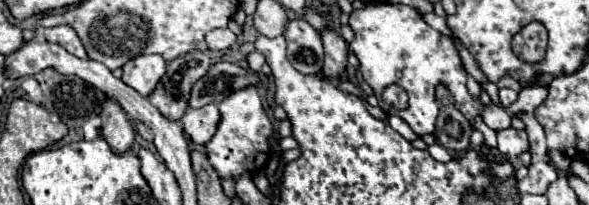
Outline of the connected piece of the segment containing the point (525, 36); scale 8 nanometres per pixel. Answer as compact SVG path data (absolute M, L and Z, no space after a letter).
M532 22L512 38L512 48L518 58L526 62L540 62L546 52L546 40L546 28L540 22Z

